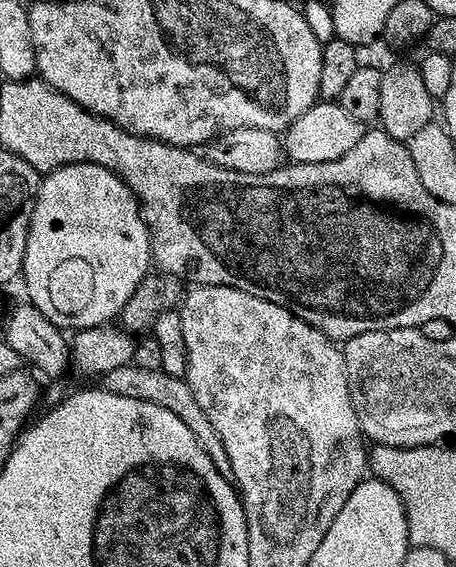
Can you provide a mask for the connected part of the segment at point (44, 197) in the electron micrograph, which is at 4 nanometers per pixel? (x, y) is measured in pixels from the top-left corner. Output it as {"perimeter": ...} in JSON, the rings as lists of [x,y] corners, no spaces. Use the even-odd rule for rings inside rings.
{"perimeter":[[[68,164],[48,173],[42,179],[41,189],[37,192],[37,201],[33,207],[31,222],[29,223],[23,281],[25,280],[25,292],[29,295],[26,296],[28,303],[34,304],[43,314],[43,318],[50,320],[56,328],[80,330],[116,321],[120,317],[123,306],[131,298],[131,294],[135,294],[137,287],[145,281],[146,276],[150,275],[152,259],[153,241],[149,239],[149,225],[145,223],[141,201],[114,172],[107,170],[101,164]]]}

